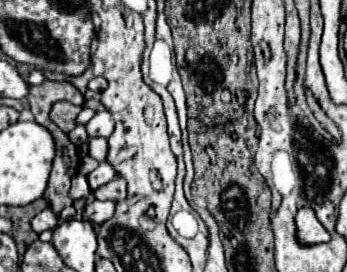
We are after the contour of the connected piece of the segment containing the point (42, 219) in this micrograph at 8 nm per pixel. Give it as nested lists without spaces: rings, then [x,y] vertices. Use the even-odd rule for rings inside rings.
[[[50,209],[40,211],[40,213],[32,219],[32,229],[34,229],[36,233],[42,233],[42,231],[46,231],[46,229],[54,229],[56,225],[58,225],[58,217],[56,217]]]

